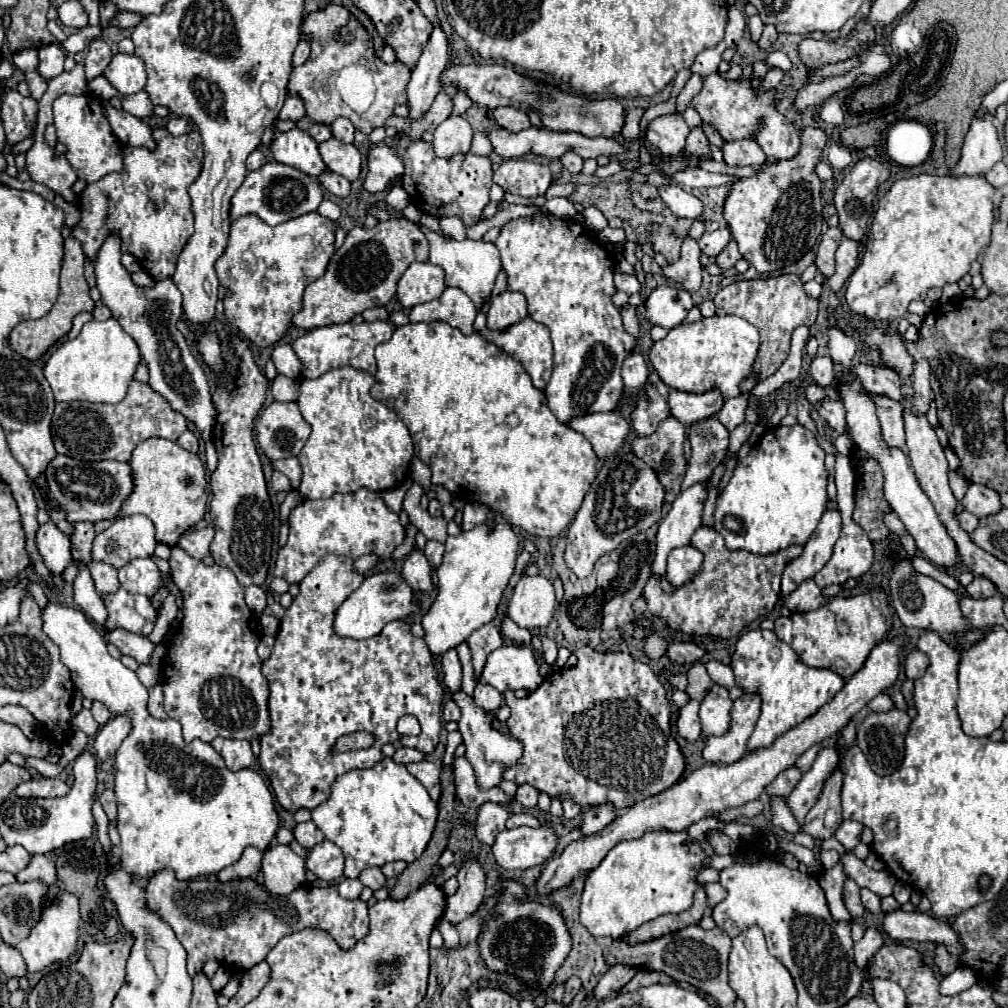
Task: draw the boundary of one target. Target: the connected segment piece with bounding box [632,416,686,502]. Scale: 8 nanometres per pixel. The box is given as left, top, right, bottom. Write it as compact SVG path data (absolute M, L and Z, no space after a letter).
M668 416L652 436L636 438L632 442L632 452L658 472L658 478L666 488L666 502L674 502L680 494L680 484L686 472L686 460L682 454L684 440L686 426L674 416Z

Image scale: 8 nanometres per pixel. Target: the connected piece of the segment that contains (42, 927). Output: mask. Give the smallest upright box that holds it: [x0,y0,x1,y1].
[16,888,81,972]

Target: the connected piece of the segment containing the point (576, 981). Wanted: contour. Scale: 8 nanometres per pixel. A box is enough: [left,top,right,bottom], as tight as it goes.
[564,976,582,1002]

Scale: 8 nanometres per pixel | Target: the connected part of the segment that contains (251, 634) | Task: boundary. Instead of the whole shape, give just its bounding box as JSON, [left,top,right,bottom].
[162,546,270,742]

